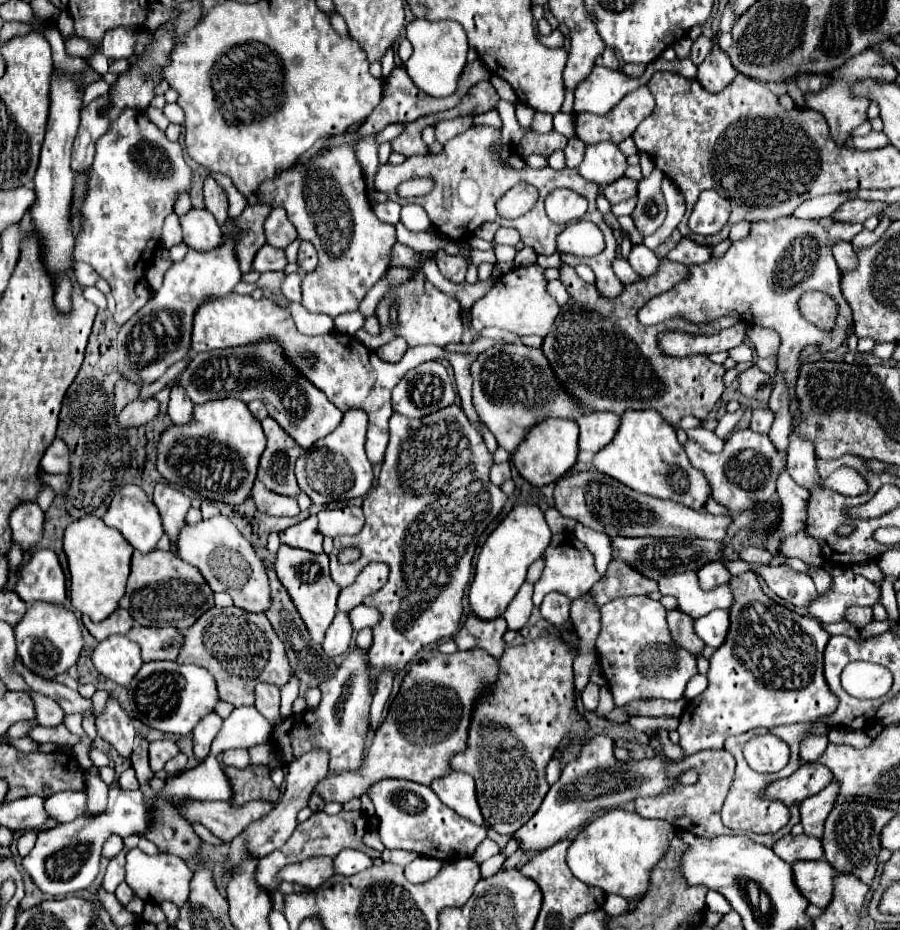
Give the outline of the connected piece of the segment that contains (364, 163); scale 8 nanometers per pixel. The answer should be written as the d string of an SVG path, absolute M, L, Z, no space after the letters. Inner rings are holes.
M373 135L357 145L357 157L361 161L361 167L363 167L363 173L365 173L365 179L367 179L368 191L375 192L373 173L379 167L379 159L377 159L377 145L373 141Z

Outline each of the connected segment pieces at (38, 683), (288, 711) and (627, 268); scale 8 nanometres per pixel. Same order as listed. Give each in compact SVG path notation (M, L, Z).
M17 661L15 669L19 669L19 673L23 675L23 679L27 681L27 685L33 691L41 691L43 695L49 695L51 699L55 699L67 715L87 713L87 711L93 713L93 701L81 697L79 691L73 691L73 689L69 689L57 681L51 681L51 679L39 679L37 675L31 675L31 671L27 671L19 661Z
M293 675L293 679L281 689L281 715L283 715L283 719L293 715L293 701L297 699L297 691L299 691L299 681Z
M621 257L621 259L615 259L615 271L617 271L617 277L625 283L625 285L631 285L631 283L637 283L641 281L639 275L635 275L635 271L631 269L631 265Z

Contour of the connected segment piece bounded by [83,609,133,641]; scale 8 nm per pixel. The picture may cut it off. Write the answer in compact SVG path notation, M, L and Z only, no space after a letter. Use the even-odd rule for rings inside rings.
M115 609L107 619L99 621L99 623L93 623L87 615L83 617L83 625L87 627L87 631L97 639L97 641L103 641L107 639L109 635L127 635L131 625L133 625L133 619L131 615L125 611L125 609Z

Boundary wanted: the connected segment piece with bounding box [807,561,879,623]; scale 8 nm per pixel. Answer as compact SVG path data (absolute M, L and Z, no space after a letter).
M827 561L827 571L833 577L833 583L827 593L819 593L807 605L811 617L823 623L835 623L843 619L847 607L875 605L879 601L879 587L865 577L855 575L849 565Z

